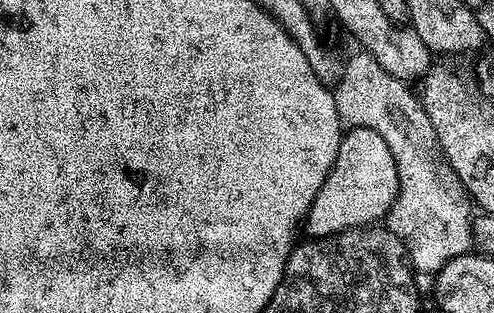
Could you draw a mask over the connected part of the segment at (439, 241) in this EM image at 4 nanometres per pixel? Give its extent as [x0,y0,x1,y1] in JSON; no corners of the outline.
[371,119,473,275]

